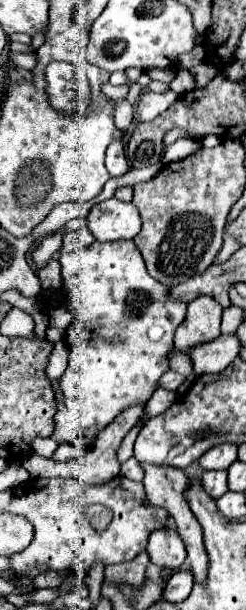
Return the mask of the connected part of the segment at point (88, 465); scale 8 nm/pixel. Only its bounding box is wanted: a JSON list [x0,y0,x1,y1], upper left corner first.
[61,405,145,485]

